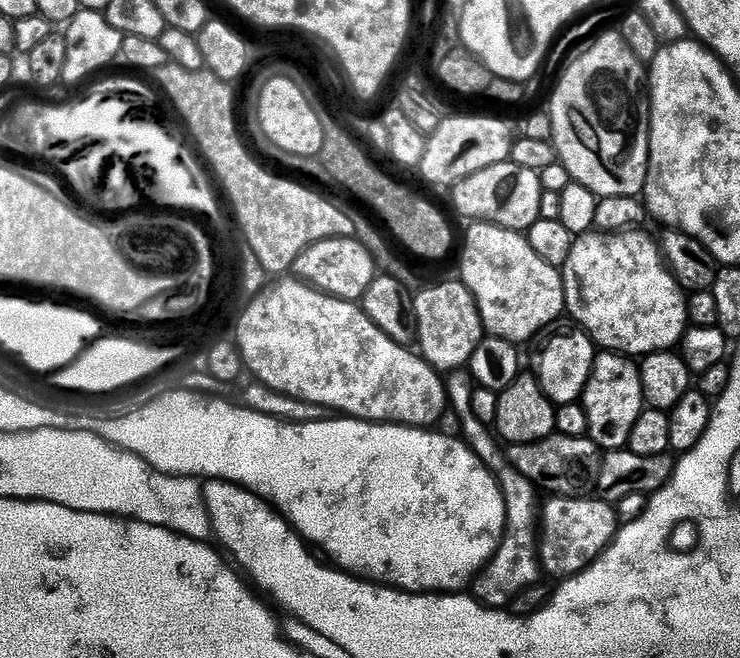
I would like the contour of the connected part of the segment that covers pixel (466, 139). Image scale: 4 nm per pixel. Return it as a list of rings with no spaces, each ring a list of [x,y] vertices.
[[[452,116],[441,119],[438,130],[427,137],[425,156],[418,167],[419,174],[432,184],[444,184],[448,176],[464,180],[486,166],[505,163],[512,155],[514,133],[504,120],[495,120],[492,116]]]

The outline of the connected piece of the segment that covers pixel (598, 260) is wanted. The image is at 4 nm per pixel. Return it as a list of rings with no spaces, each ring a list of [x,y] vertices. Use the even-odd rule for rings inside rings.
[[[591,230],[577,235],[572,241],[570,258],[566,258],[562,269],[567,315],[576,319],[573,321],[588,333],[593,344],[629,358],[643,358],[652,352],[675,349],[690,327],[688,296],[665,264],[661,245],[640,231],[644,230]]]

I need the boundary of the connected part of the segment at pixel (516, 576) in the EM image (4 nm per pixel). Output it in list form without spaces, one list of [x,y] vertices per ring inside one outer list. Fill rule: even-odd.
[[[468,424],[460,428],[460,436],[469,449],[490,470],[503,496],[503,505],[506,506],[506,524],[503,540],[499,550],[484,567],[483,572],[474,581],[475,599],[490,608],[501,610],[509,607],[508,603],[519,592],[532,588],[542,577],[541,558],[539,556],[540,540],[538,537],[538,523],[540,520],[540,502],[538,504],[538,490],[520,471],[508,461],[507,453],[486,424],[480,425],[480,432],[472,432]],[[484,432],[484,436],[480,436]]]

